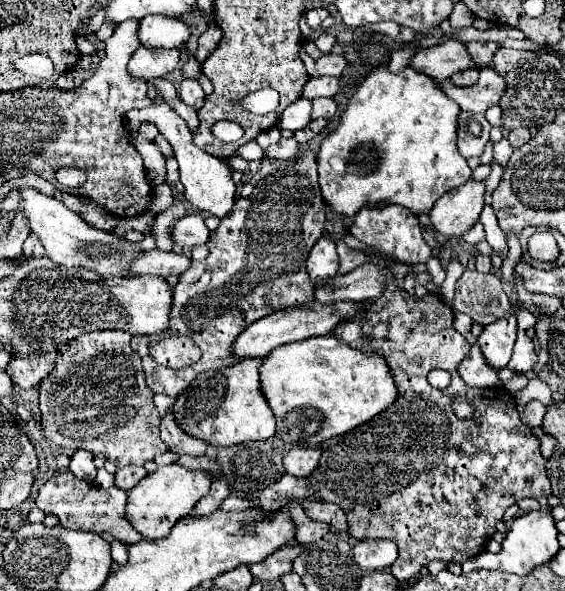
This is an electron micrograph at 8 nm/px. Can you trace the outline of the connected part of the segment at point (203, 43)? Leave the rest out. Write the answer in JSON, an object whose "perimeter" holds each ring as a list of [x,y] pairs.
{"perimeter":[[[211,24],[201,37],[199,37],[195,53],[195,59],[199,63],[203,63],[209,57],[209,53],[217,48],[219,41],[221,41],[221,35],[223,35],[221,28],[216,24]]]}

